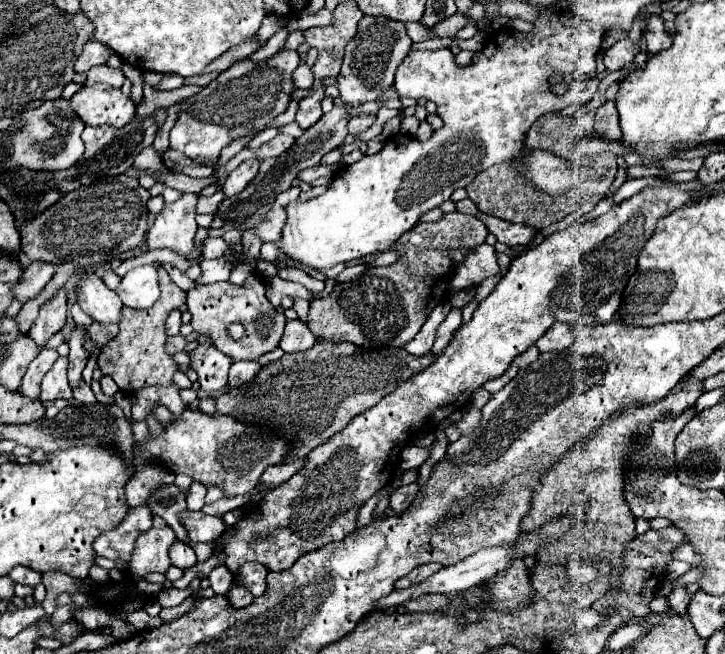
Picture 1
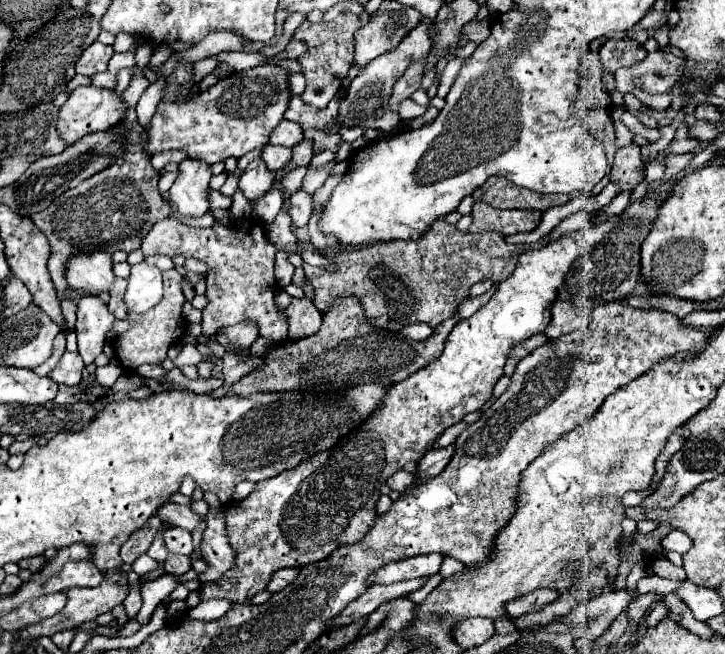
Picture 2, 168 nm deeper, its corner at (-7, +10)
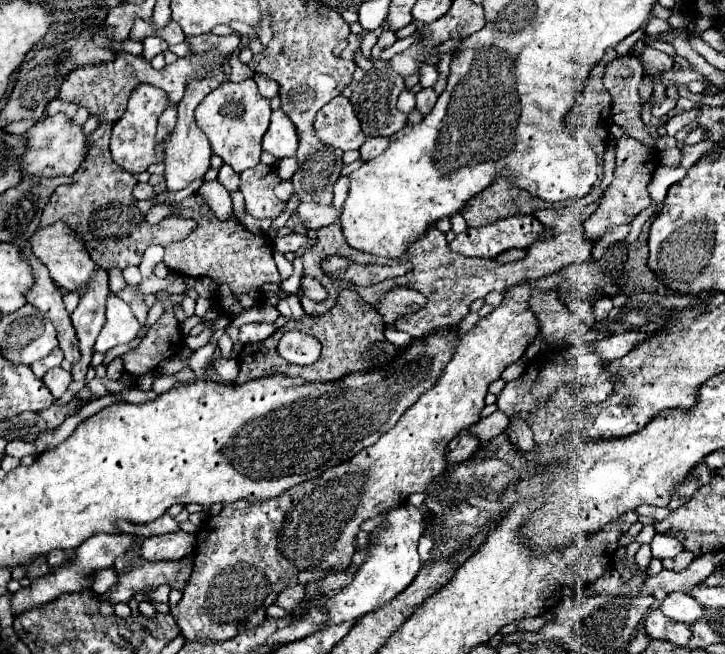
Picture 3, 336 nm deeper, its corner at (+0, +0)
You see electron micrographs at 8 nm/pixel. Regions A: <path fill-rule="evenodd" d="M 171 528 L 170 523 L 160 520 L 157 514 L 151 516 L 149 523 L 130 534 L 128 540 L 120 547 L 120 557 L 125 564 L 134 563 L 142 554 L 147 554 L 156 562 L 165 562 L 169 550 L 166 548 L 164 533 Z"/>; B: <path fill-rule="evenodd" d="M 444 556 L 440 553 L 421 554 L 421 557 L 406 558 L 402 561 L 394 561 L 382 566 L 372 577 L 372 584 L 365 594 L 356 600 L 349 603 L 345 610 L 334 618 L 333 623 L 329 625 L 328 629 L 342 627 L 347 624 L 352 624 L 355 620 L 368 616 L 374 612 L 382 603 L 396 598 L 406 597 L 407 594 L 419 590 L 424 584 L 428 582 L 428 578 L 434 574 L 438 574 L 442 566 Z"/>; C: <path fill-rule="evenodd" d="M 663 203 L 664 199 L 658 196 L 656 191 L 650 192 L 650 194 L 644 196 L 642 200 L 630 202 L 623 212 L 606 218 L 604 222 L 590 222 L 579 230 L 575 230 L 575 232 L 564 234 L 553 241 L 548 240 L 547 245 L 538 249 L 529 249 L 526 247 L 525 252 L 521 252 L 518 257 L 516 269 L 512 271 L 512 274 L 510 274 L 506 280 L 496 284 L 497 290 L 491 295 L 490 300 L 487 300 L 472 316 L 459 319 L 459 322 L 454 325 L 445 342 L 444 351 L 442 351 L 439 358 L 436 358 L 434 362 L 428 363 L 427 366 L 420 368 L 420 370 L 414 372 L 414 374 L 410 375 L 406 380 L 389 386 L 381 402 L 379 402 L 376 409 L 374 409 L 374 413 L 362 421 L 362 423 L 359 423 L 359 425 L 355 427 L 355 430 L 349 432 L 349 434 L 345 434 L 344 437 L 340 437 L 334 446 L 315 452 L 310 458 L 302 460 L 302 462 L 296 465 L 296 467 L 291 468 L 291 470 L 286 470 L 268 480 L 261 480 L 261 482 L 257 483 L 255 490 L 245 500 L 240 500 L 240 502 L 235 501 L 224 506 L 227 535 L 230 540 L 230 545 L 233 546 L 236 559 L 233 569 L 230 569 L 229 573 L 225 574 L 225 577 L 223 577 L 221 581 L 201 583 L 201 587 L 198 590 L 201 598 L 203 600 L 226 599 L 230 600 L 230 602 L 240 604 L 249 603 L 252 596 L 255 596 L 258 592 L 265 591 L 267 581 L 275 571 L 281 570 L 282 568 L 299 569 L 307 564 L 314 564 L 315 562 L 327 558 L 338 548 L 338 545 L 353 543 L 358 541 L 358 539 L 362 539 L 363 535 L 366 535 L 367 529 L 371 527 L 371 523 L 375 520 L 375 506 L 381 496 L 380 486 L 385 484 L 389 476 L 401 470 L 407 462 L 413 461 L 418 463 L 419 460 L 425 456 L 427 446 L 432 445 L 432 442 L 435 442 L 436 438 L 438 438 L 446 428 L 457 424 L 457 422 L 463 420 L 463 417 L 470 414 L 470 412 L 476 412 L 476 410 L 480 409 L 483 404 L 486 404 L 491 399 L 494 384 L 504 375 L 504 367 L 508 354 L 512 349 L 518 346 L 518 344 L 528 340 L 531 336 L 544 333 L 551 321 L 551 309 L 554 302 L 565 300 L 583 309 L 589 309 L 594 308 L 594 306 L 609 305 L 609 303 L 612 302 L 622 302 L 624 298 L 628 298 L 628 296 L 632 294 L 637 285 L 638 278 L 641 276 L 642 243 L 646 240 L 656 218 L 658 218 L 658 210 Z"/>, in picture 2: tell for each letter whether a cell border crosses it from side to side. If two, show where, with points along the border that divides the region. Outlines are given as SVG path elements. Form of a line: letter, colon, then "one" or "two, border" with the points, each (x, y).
A: two, border (163, 523), (157, 529), (145, 553)
B: two, border (429, 576), (413, 577), (387, 584), (372, 584)
C: one

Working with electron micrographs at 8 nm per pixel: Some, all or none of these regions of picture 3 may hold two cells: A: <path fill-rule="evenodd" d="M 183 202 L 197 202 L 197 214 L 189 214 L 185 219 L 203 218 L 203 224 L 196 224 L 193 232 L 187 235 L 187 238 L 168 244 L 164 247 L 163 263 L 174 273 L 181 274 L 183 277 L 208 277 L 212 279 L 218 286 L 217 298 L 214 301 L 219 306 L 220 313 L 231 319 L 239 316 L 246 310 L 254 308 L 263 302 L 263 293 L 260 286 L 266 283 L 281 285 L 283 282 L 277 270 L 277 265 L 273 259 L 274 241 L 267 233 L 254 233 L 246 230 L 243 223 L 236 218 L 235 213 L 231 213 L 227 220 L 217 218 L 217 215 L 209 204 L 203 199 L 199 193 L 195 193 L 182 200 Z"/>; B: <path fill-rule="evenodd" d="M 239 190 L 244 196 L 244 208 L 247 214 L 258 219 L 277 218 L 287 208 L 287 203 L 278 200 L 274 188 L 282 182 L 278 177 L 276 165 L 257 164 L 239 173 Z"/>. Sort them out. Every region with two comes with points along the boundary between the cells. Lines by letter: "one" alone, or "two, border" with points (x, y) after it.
A: one
B: one

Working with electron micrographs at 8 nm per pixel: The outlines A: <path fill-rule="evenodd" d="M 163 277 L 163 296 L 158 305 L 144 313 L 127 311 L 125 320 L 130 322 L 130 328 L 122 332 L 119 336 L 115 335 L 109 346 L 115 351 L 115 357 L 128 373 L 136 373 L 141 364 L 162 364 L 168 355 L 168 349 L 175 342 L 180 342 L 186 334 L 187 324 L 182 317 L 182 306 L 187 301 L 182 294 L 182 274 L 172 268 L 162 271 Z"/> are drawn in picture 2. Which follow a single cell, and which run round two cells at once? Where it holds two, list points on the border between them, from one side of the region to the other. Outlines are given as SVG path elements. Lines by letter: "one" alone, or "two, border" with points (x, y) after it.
A: one

